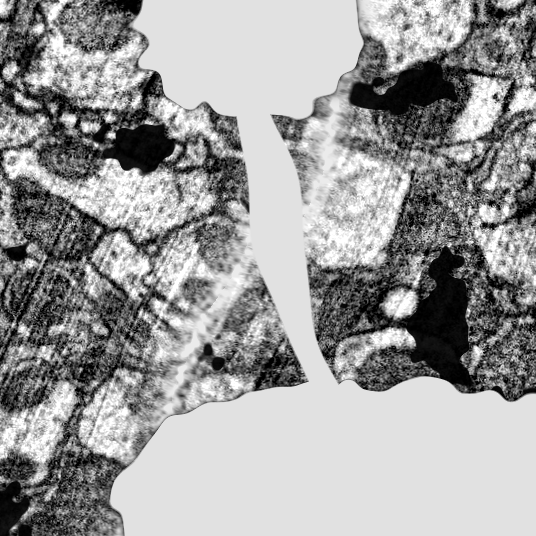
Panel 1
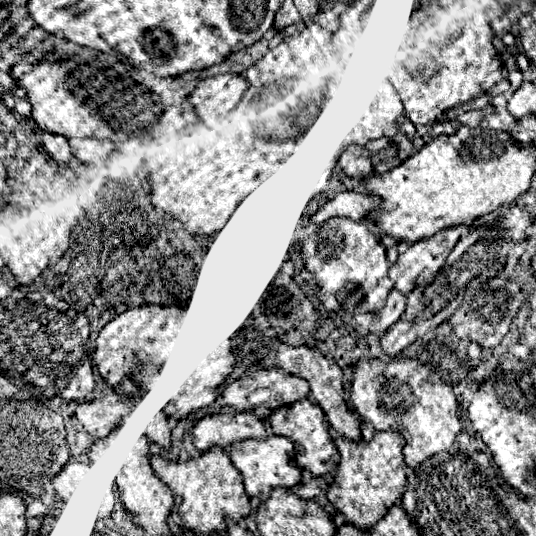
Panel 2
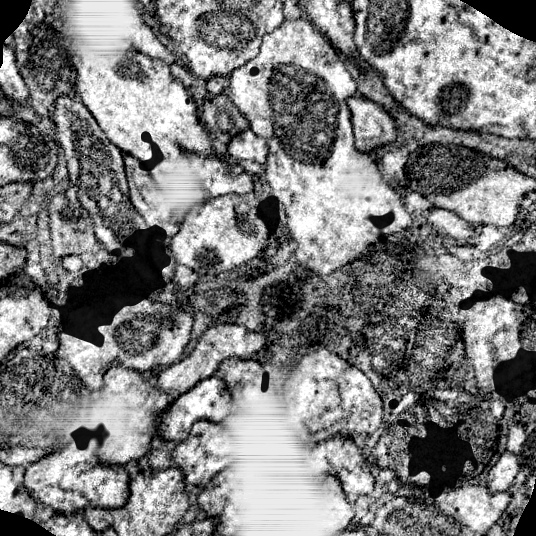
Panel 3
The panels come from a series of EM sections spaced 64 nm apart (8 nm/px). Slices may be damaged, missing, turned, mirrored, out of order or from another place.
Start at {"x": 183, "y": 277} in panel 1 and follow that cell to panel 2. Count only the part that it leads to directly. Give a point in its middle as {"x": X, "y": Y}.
{"x": 350, "y": 268}

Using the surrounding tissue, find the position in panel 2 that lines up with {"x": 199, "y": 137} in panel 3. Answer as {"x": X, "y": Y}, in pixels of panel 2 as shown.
{"x": 404, "y": 177}

